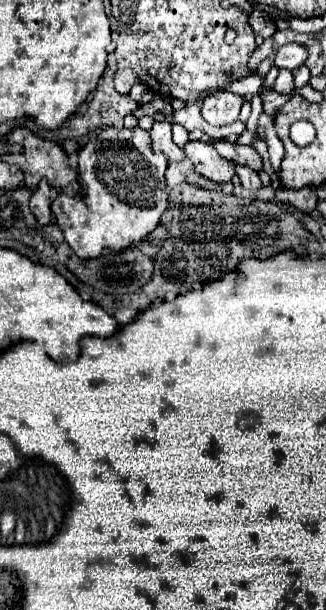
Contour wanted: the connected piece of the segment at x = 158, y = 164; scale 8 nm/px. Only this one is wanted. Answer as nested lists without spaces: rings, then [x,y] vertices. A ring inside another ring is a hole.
[[[107,128],[79,152],[79,176],[85,182],[83,196],[59,194],[51,204],[51,188],[47,180],[41,180],[31,196],[31,212],[41,226],[47,226],[53,210],[65,242],[79,258],[99,258],[103,250],[121,252],[137,246],[159,226],[159,218],[169,206],[165,170],[167,158],[151,150],[149,132]]]

